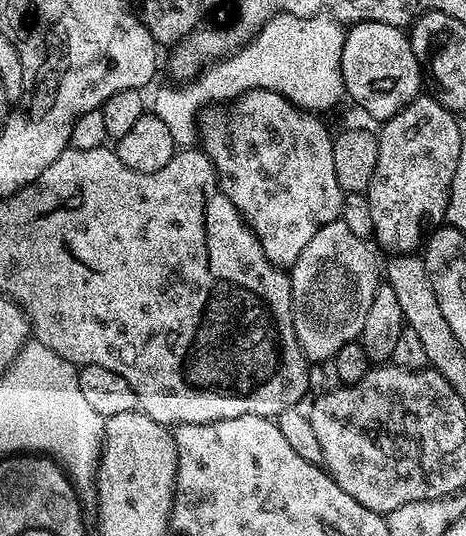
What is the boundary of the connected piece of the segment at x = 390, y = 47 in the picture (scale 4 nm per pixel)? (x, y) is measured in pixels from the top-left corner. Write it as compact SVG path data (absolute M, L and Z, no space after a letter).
M354 22L345 31L343 56L341 57L341 75L345 81L345 94L353 97L373 118L384 120L394 118L408 102L422 93L423 64L415 56L409 43L408 33L402 27L378 22Z

